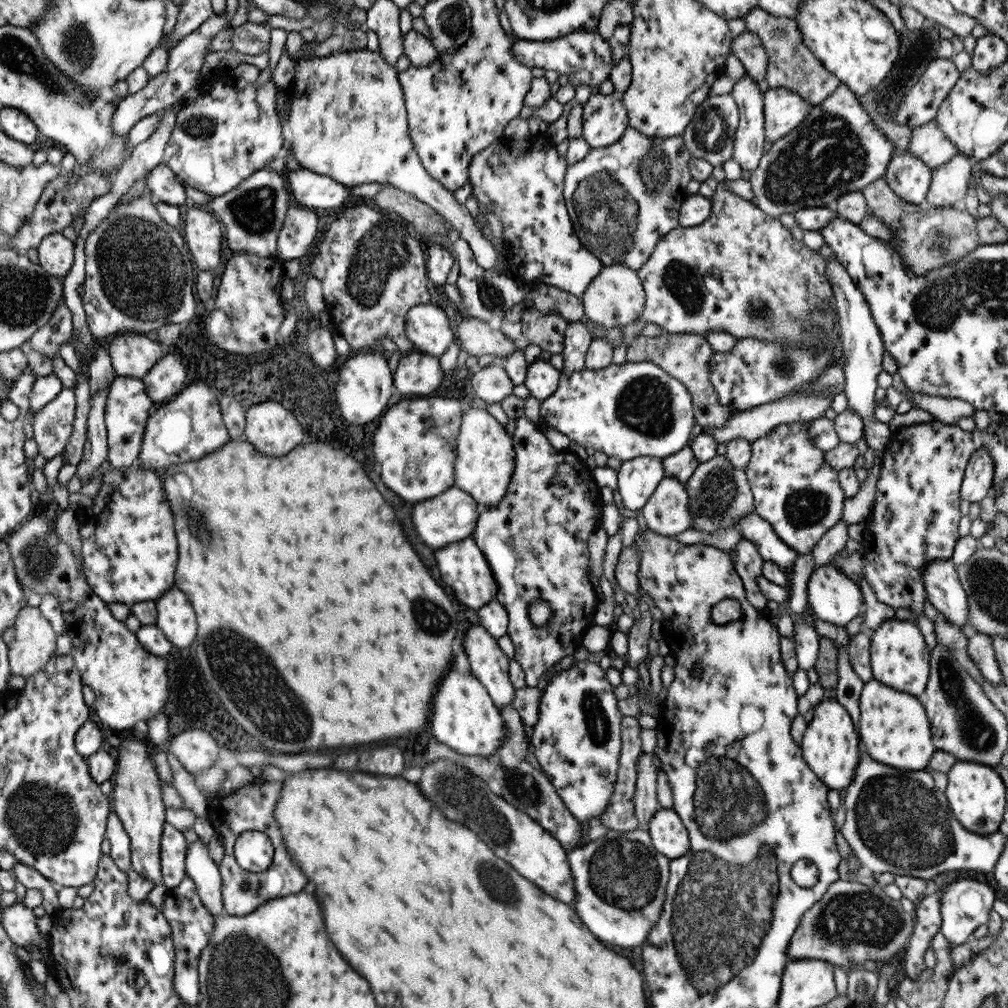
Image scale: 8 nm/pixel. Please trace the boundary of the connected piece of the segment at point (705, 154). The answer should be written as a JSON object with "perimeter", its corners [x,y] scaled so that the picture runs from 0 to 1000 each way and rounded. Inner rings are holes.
{"perimeter":[[[724,92],[703,94],[694,105],[691,105],[688,119],[678,128],[677,142],[686,155],[697,157],[706,166],[714,166],[719,160],[726,158],[727,137],[731,125],[732,108]]]}

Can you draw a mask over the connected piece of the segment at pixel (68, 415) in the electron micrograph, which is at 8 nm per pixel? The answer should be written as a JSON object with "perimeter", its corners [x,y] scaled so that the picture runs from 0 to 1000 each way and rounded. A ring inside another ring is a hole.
{"perimeter":[[[61,384],[58,393],[32,413],[32,436],[36,438],[38,450],[46,456],[63,449],[70,431],[73,397],[74,391],[71,387]]]}

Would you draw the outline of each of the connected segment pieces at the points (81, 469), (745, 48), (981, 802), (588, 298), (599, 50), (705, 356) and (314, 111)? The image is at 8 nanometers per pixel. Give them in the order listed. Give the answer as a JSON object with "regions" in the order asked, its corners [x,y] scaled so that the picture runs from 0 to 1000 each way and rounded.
{"regions":[[[[106,384],[96,387],[89,393],[88,407],[85,419],[84,438],[81,446],[80,456],[75,460],[76,467],[73,474],[85,480],[95,472],[95,464],[105,457],[106,436],[103,422],[103,407],[105,402]]],[[[737,32],[726,38],[724,53],[733,60],[738,67],[738,73],[749,81],[756,79],[762,63],[761,53],[753,37],[746,32]]],[[[949,755],[938,766],[937,785],[940,801],[950,816],[962,826],[980,828],[989,825],[998,799],[997,781],[987,761],[961,755]]],[[[619,262],[597,264],[594,272],[584,282],[575,294],[577,307],[583,317],[598,326],[619,324],[630,318],[639,305],[639,290],[631,269]]],[[[573,28],[557,38],[548,41],[527,42],[511,39],[506,46],[509,58],[523,65],[523,67],[539,67],[539,69],[552,69],[559,82],[564,82],[571,86],[579,83],[588,87],[590,83],[596,83],[603,77],[607,68],[606,47],[607,40],[600,40],[591,30],[580,30]]],[[[660,330],[648,334],[634,332],[621,343],[621,357],[624,359],[647,359],[664,373],[671,375],[672,379],[675,379],[684,390],[688,417],[696,427],[701,427],[716,424],[723,414],[731,410],[722,403],[714,402],[707,383],[703,380],[702,357],[705,355],[706,349],[707,347],[699,334],[692,331]]],[[[363,48],[331,50],[320,57],[295,59],[288,84],[279,88],[288,101],[284,120],[289,131],[287,149],[299,167],[324,175],[339,185],[347,187],[364,182],[377,182],[411,194],[437,212],[458,238],[463,240],[473,264],[489,270],[488,266],[494,262],[494,253],[491,252],[489,244],[477,233],[476,226],[471,224],[463,206],[449,196],[448,190],[441,188],[434,179],[427,177],[420,168],[414,152],[410,151],[399,87],[394,74],[391,64],[382,62],[374,51],[365,51]]]]}

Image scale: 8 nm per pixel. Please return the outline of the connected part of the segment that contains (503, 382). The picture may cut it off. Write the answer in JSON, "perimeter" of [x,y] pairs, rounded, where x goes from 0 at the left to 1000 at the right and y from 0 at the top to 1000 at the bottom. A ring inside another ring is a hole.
{"perimeter":[[[495,360],[472,365],[467,373],[466,381],[471,394],[487,401],[495,399],[508,391],[509,381],[500,365]]]}

